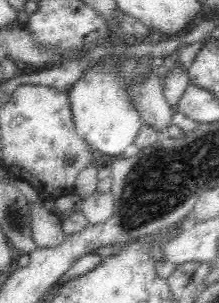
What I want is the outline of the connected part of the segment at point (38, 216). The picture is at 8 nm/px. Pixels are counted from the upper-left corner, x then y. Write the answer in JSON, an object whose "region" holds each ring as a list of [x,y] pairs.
{"region":[[[32,203],[31,231],[34,242],[39,248],[60,244],[67,236],[61,229],[62,220],[54,212],[47,212],[43,204]]]}

